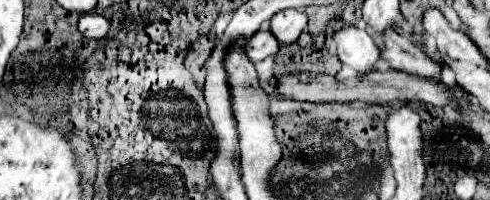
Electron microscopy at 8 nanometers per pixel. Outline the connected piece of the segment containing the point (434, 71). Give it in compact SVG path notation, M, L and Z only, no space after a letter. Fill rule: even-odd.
M394 30L384 34L386 48L382 50L382 58L390 62L394 70L414 74L418 78L442 82L442 66L440 62L428 58L420 46L416 46L410 38L400 36Z

